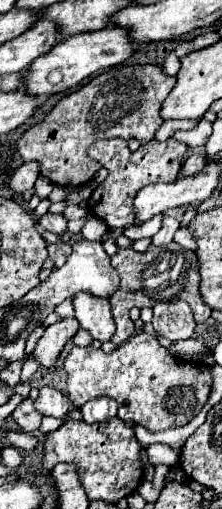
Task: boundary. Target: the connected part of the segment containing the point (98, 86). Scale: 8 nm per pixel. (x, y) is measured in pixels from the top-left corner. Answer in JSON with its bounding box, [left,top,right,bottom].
[19,65,175,187]

